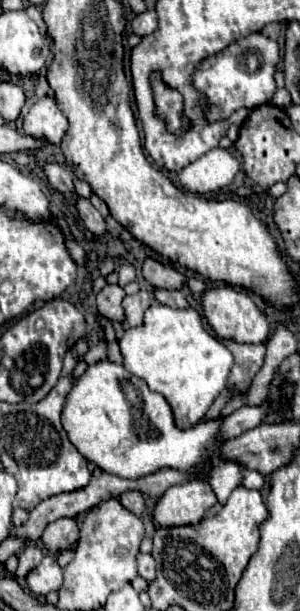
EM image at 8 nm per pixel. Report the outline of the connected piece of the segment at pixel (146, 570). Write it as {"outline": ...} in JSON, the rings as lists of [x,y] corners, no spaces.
{"outline":[[[138,554],[138,574],[150,584],[156,580],[156,562],[152,554]]]}

